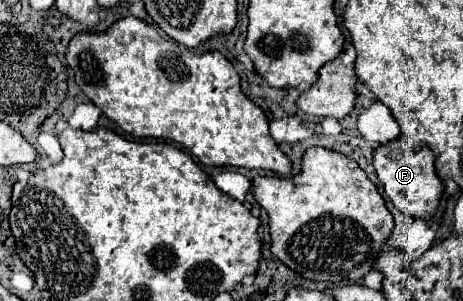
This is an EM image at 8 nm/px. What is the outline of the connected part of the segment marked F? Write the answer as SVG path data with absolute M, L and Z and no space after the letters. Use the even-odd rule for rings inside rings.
M396 138L394 142L382 144L374 152L374 168L384 184L386 196L394 202L394 206L408 218L420 218L420 220L430 220L438 208L440 208L440 198L444 194L444 184L436 176L434 170L434 154L428 148L422 148L420 152L412 152L408 142L402 142Z

